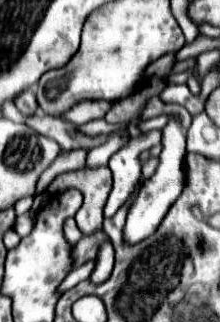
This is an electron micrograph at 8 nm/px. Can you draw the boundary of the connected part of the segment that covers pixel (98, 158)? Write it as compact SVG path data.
M106 141L104 145L100 145L100 147L92 149L92 151L88 153L86 167L88 167L88 169L96 169L96 167L100 167L100 165L106 165L106 163L108 163L108 159L110 159L110 155L106 153L106 149L110 149L110 143L108 143L108 141Z

